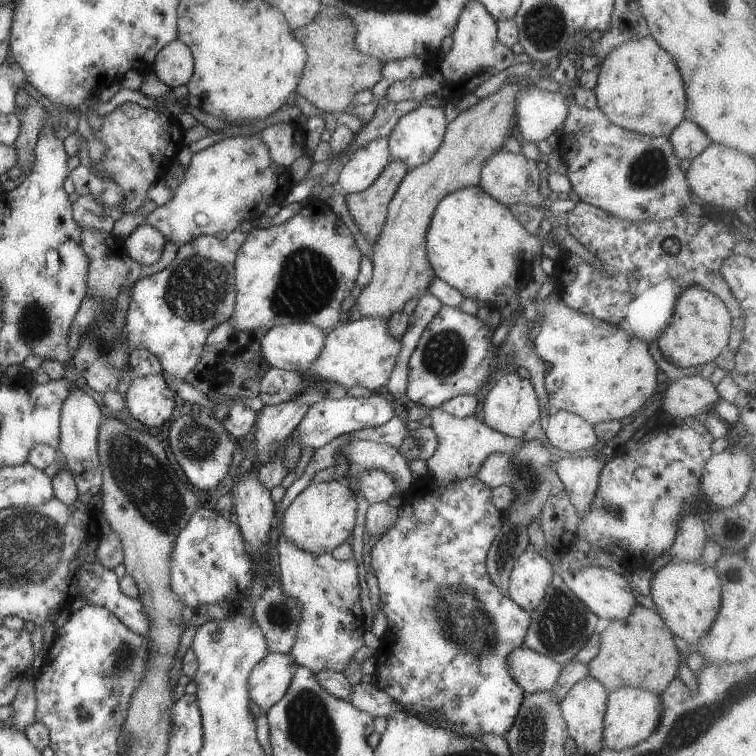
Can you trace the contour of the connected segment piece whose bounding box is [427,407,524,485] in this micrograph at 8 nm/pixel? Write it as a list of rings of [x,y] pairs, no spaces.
[[[434,407],[428,414],[432,417],[432,426],[438,440],[436,453],[427,461],[429,474],[442,485],[448,485],[475,477],[481,463],[493,453],[512,453],[522,448],[524,440],[504,435],[485,424],[480,414],[466,416],[465,418],[454,417],[447,414],[439,407]]]

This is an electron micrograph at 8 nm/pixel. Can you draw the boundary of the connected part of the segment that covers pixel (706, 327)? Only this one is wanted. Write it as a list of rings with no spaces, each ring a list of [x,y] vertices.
[[[699,286],[686,288],[676,304],[669,324],[657,338],[663,358],[676,367],[703,366],[726,348],[730,333],[733,332],[732,315],[722,300],[709,290]]]

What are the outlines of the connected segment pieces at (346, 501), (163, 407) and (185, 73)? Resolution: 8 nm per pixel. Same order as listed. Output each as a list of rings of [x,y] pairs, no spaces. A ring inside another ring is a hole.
[[[342,482],[310,484],[288,506],[282,520],[281,537],[302,551],[314,555],[331,554],[340,544],[351,540],[355,527],[356,499],[354,492]]]
[[[163,375],[134,378],[125,401],[134,419],[148,429],[171,420],[176,406],[174,392]]]
[[[179,38],[158,52],[154,72],[168,88],[187,85],[193,73],[193,54]]]

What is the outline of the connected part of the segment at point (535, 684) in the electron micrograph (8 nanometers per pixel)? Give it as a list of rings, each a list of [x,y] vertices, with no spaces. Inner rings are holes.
[[[520,646],[509,655],[509,668],[512,677],[525,694],[532,694],[553,688],[564,665]]]

